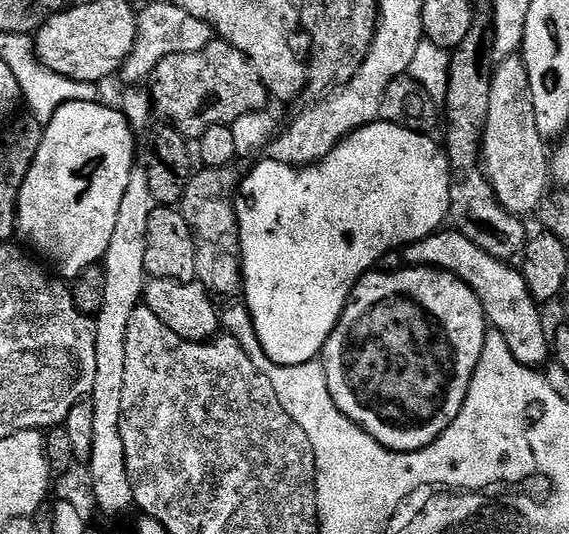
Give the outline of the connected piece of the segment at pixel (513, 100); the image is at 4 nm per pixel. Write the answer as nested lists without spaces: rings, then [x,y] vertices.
[[[522,56],[506,57],[495,66],[495,74],[492,72],[489,77],[491,90],[487,126],[483,129],[481,168],[487,174],[495,198],[509,213],[534,214],[548,192],[549,149],[543,146],[546,145],[545,138],[537,131],[531,88]]]

